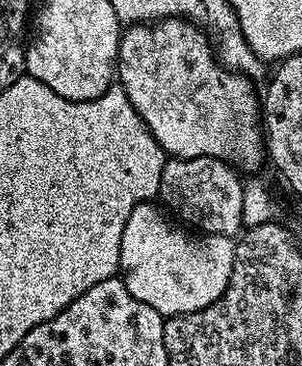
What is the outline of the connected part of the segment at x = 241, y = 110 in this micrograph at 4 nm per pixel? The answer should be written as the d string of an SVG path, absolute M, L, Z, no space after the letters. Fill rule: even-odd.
M166 17L156 20L156 22L150 21L148 23L138 23L136 25L126 26L121 36L121 44L117 47L117 66L115 68L115 75L119 80L119 86L127 93L127 97L131 101L135 113L139 113L139 117L145 122L147 129L155 137L155 141L158 145L165 151L166 156L179 159L190 159L191 157L210 155L216 159L221 159L225 163L232 165L234 168L240 169L242 172L249 171L245 173L253 173L256 172L253 170L255 170L261 162L266 162L267 159L267 147L263 142L263 107L259 102L259 91L256 91L256 89L253 88L253 83L249 80L252 78L245 73L236 75L233 71L236 70L230 69L218 59L210 36L206 34L202 28L198 27L196 22L190 21L185 17Z

